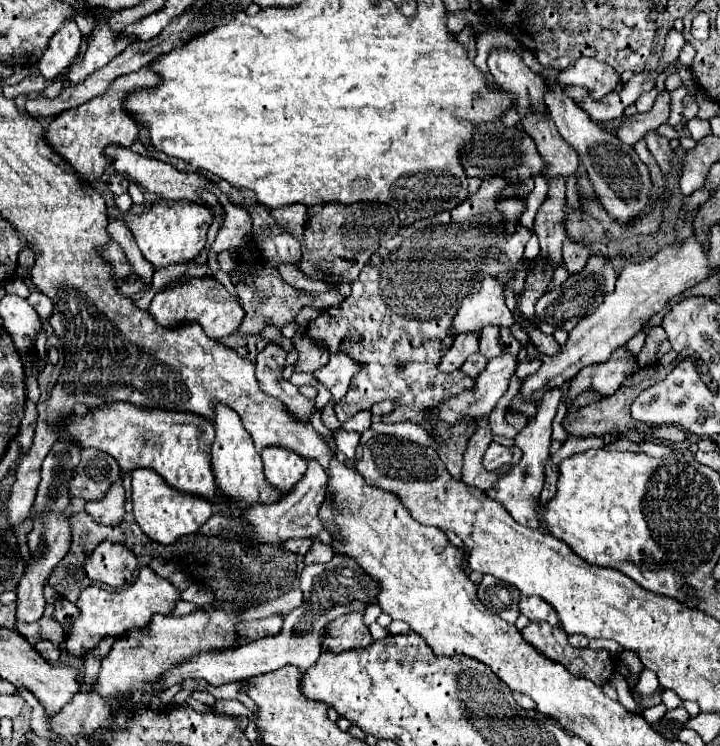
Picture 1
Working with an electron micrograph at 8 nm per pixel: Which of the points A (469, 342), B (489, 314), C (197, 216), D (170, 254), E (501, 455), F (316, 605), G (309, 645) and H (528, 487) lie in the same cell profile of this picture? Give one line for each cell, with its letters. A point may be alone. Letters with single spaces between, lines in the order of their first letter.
A
B
C D
E
F G
H

